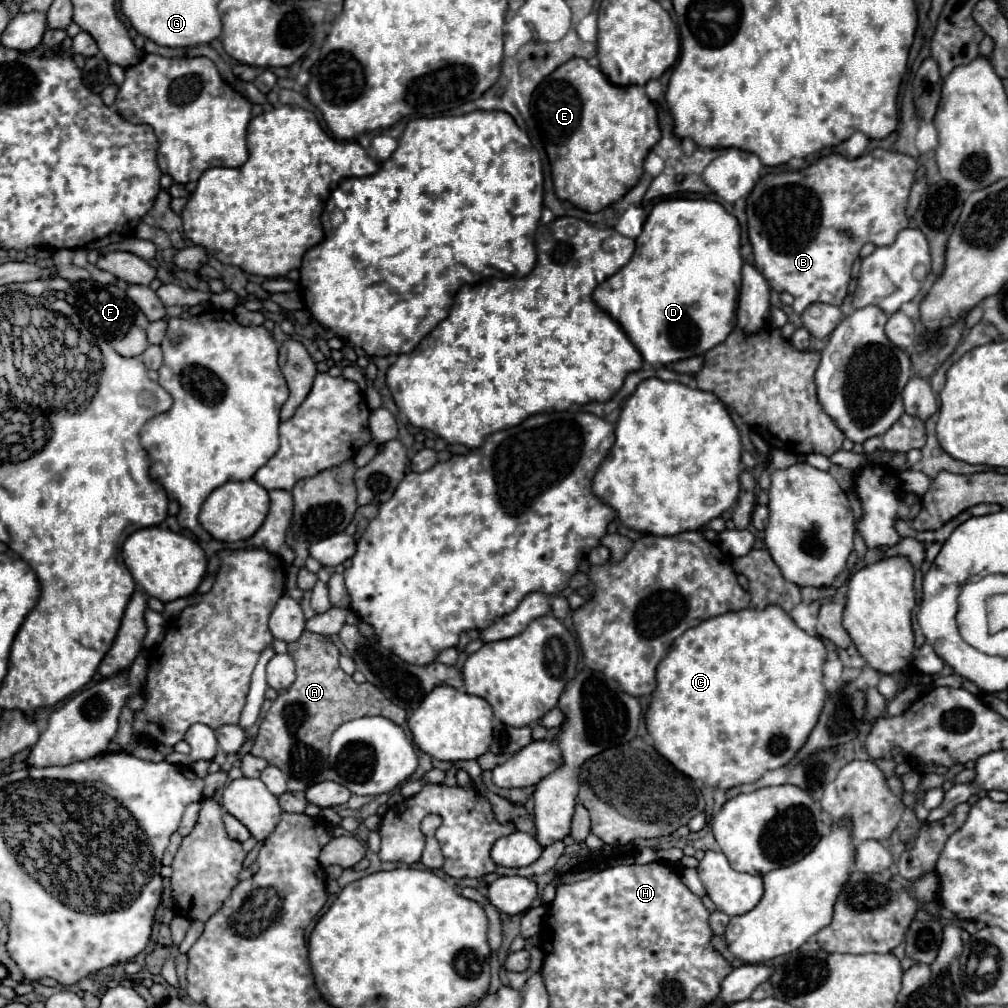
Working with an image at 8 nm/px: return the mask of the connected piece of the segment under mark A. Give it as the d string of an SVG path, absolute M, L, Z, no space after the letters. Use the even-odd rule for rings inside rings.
M304 631L288 645L286 653L294 659L296 681L272 701L250 753L278 767L288 777L288 791L296 793L326 779L328 741L338 725L364 715L382 715L402 725L406 721L406 711L394 705L372 683L354 683L354 679L340 669L340 653L326 635Z

